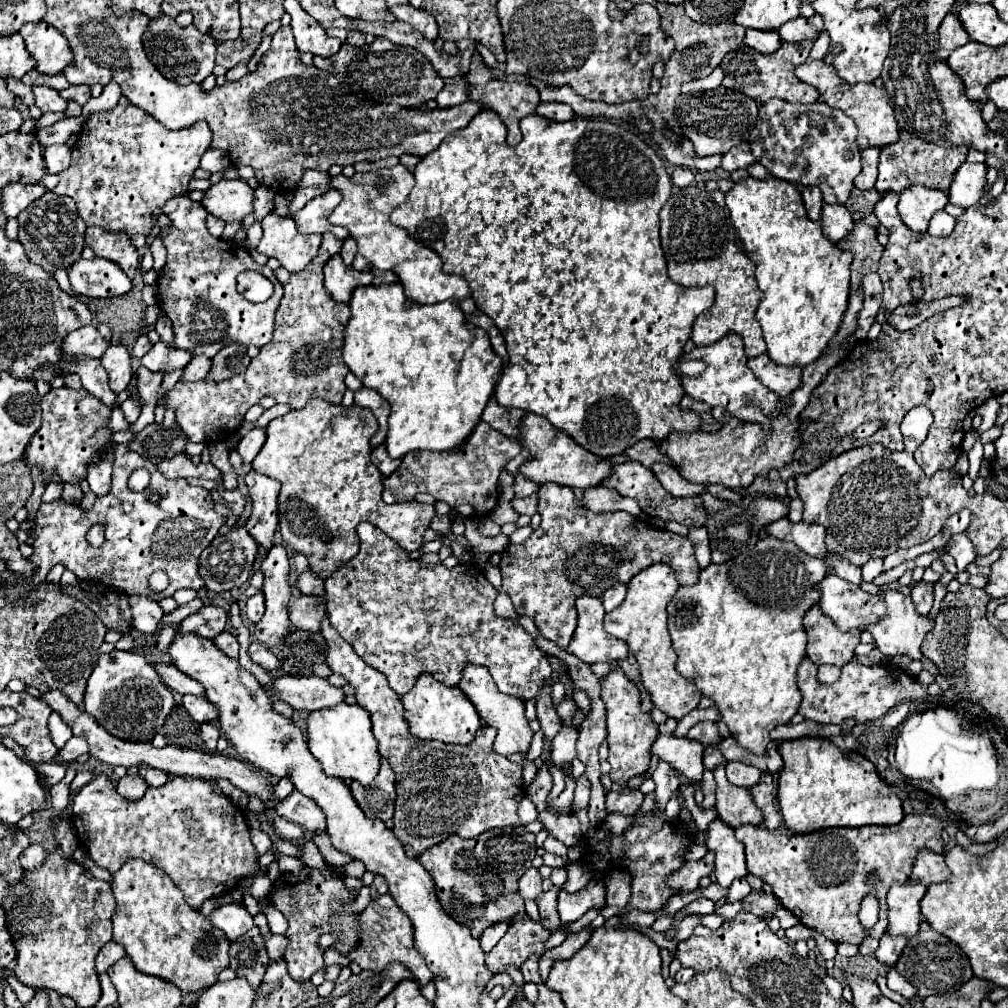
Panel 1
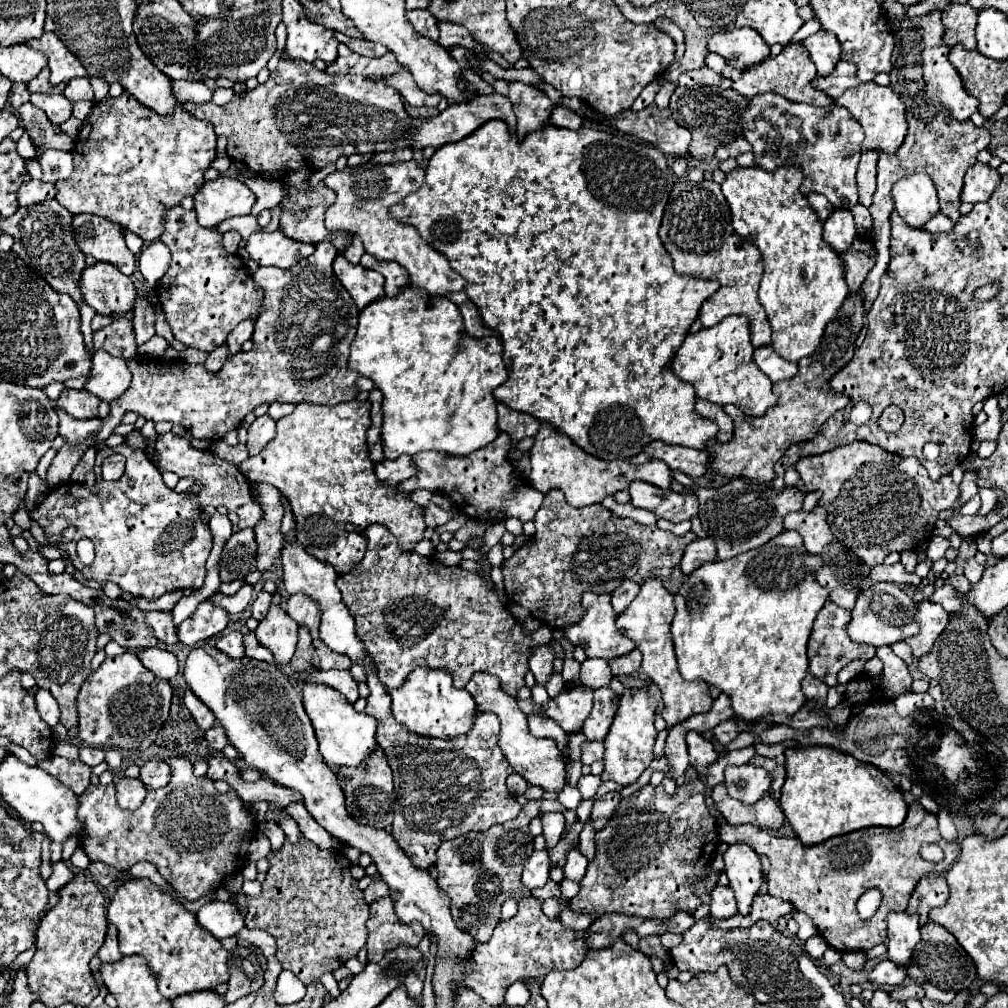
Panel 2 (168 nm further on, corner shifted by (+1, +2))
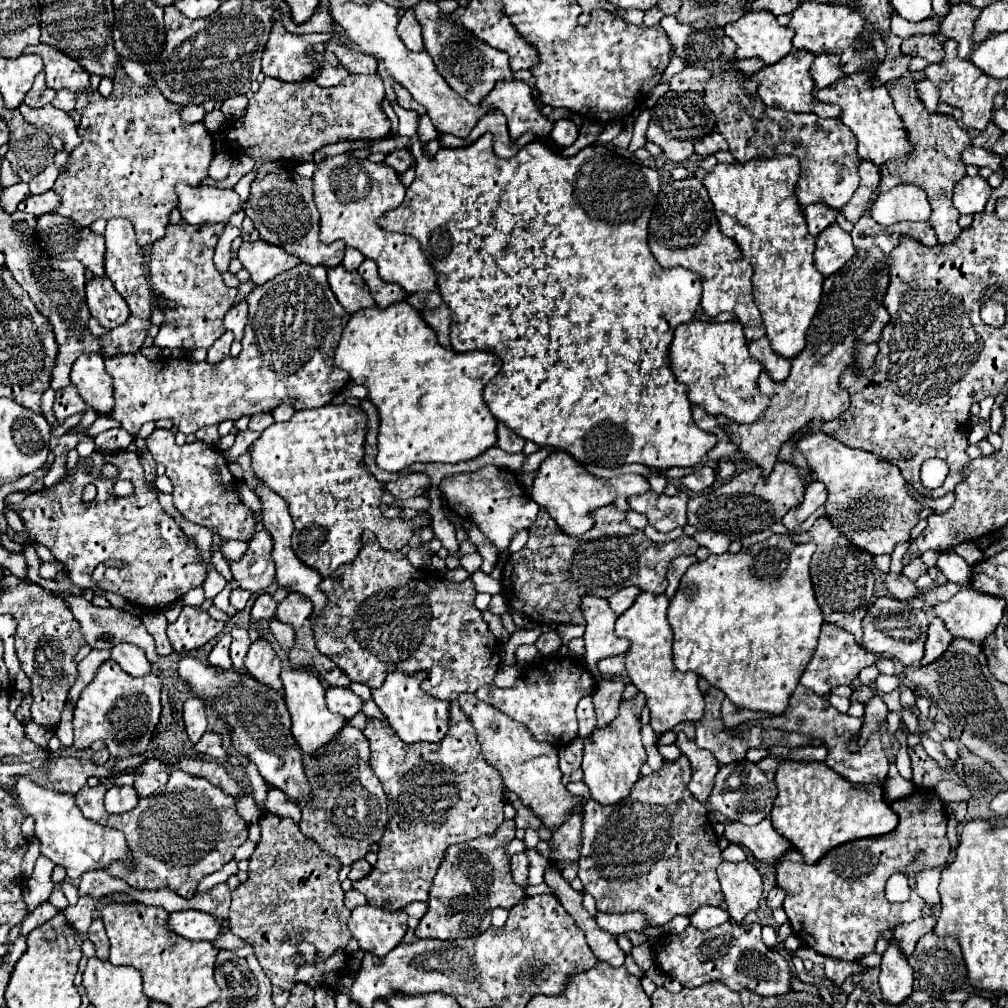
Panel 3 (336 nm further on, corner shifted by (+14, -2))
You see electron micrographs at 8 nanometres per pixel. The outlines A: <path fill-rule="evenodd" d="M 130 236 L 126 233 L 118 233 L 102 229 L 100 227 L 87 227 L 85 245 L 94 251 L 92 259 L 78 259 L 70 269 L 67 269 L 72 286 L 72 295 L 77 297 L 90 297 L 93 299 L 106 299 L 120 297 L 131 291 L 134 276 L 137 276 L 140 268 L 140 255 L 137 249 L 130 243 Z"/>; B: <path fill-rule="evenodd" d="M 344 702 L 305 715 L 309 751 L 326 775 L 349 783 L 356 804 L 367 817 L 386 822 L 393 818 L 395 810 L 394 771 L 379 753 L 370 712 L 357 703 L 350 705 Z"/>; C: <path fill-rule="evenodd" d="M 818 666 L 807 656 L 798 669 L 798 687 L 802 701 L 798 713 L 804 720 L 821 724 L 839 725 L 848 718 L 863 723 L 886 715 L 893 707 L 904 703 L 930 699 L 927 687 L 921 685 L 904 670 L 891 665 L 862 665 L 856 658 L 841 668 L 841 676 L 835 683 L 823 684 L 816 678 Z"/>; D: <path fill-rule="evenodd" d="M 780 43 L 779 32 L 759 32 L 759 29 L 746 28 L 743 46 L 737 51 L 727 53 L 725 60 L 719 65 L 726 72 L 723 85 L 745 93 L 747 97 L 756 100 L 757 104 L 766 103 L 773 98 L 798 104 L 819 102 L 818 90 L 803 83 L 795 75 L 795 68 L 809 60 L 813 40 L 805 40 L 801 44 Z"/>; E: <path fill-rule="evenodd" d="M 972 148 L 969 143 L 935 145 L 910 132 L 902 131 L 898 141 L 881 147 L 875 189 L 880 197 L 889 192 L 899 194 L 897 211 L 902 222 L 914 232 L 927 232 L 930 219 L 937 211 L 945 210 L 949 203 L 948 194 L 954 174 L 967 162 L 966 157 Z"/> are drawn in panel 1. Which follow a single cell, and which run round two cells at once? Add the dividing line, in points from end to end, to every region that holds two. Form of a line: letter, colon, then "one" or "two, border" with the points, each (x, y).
A: two, border (94, 256), (111, 260), (131, 279)
B: two, border (381, 757), (377, 773), (367, 785), (363, 785), (355, 779), (349, 783)
C: one
D: two, border (781, 45), (769, 53), (759, 52), (753, 48), (743, 46)
E: two, border (899, 194), (911, 184), (918, 183), (938, 188), (947, 194)

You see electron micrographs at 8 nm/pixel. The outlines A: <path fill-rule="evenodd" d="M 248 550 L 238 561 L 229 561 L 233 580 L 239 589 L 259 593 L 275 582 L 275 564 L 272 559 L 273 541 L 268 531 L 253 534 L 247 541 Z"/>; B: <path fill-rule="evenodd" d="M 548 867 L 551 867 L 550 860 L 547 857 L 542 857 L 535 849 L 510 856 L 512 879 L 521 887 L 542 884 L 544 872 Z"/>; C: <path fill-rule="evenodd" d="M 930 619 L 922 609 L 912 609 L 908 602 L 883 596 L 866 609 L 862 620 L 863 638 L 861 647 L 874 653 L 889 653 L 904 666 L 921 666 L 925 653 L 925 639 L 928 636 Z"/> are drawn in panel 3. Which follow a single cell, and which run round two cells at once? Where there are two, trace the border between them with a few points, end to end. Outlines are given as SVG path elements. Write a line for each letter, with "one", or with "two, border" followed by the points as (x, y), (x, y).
A: one
B: two, border (528, 852), (528, 868), (527, 884)
C: one

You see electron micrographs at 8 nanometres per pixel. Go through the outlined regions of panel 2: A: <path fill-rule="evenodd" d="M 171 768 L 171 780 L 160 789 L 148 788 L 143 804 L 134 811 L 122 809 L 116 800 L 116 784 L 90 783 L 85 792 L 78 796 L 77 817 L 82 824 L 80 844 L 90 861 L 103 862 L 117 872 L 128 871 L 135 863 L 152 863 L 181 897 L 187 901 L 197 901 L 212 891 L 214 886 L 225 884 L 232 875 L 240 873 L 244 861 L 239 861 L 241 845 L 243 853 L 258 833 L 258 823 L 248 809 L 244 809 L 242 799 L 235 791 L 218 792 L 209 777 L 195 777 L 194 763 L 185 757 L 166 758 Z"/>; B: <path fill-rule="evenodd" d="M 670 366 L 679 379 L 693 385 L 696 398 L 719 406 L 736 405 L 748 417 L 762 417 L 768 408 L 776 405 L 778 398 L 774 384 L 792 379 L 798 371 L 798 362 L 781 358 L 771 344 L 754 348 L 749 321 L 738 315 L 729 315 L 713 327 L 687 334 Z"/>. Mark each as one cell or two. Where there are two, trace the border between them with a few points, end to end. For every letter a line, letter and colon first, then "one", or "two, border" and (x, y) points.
A: one
B: two, border (754, 348), (752, 352), (754, 364), (773, 384)

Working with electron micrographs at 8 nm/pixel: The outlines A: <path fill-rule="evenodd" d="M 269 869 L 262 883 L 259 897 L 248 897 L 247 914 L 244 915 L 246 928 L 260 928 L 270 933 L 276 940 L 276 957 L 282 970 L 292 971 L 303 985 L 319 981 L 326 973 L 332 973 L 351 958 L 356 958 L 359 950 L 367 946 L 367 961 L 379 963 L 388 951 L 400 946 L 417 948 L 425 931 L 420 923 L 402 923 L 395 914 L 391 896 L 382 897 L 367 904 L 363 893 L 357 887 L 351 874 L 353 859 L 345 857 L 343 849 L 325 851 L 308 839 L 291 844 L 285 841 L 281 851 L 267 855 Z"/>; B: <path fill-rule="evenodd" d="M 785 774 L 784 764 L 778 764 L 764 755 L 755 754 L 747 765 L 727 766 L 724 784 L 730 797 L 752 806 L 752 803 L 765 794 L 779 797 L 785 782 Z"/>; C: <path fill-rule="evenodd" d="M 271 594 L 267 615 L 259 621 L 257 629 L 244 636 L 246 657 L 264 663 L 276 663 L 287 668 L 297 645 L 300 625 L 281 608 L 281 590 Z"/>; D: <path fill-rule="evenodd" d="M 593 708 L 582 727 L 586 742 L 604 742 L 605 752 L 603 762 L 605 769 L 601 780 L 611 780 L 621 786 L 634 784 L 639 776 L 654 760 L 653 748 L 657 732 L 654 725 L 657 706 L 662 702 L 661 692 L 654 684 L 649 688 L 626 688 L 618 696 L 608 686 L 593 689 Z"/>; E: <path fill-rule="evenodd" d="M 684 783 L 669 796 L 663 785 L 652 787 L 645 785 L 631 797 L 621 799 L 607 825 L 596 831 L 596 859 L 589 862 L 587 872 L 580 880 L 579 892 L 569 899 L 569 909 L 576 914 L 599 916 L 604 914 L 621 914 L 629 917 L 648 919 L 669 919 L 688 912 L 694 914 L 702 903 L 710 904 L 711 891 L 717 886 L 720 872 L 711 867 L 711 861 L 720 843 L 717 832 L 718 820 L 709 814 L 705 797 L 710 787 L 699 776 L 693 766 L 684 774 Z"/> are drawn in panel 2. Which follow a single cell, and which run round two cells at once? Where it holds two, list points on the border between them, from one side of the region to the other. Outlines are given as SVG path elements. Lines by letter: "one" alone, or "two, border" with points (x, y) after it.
A: two, border (370, 904), (369, 916), (365, 923), (367, 932), (366, 944)
B: two, border (749, 764), (760, 766), (768, 775), (770, 779), (770, 793)
C: two, border (254, 631), (257, 640), (272, 654), (276, 662)
D: two, border (619, 696), (616, 710), (603, 739), (604, 741)
E: one

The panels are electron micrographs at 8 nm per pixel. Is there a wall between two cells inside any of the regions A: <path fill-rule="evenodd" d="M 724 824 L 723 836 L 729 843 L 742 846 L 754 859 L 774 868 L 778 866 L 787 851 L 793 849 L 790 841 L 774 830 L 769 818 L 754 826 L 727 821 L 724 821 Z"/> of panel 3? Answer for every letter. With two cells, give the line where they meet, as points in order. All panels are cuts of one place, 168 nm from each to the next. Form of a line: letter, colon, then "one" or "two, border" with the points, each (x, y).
A: one

